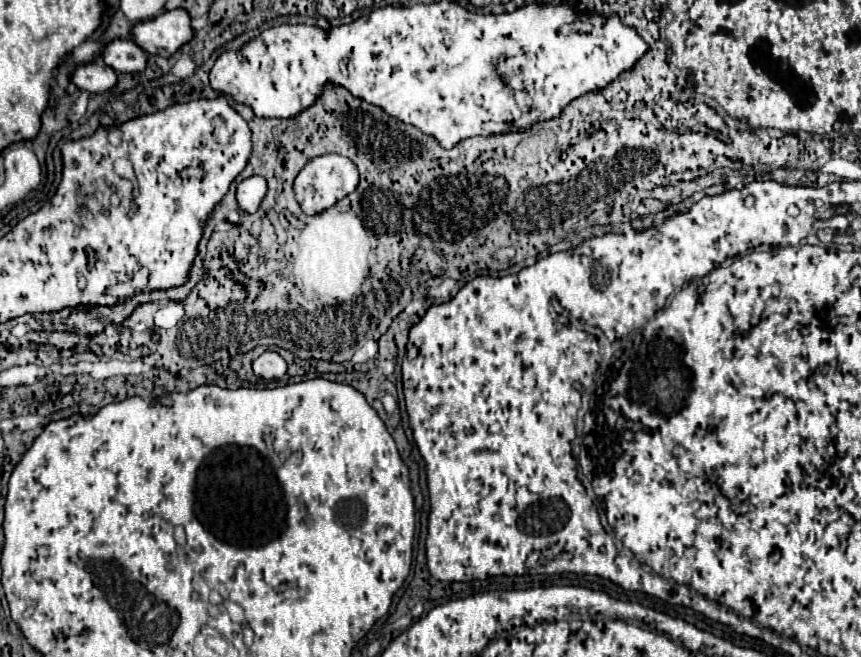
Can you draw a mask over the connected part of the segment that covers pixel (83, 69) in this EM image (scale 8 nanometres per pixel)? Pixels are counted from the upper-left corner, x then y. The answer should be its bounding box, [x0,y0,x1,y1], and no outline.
[72,60,118,94]

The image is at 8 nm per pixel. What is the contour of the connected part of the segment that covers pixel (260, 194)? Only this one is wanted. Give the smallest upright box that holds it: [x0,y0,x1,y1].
[236,176,266,214]

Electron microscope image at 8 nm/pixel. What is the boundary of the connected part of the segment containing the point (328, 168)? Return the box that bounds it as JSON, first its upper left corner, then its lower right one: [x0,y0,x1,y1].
[294,153,358,216]

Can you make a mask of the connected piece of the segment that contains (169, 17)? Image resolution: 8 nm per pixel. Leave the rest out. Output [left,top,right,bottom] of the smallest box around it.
[132,8,194,58]

